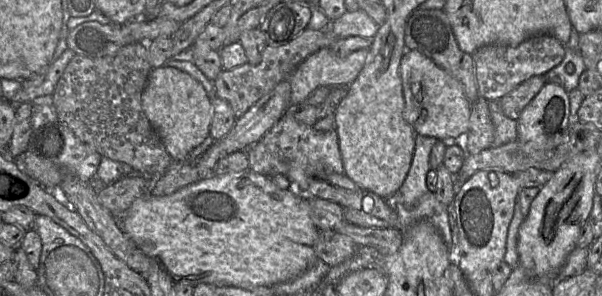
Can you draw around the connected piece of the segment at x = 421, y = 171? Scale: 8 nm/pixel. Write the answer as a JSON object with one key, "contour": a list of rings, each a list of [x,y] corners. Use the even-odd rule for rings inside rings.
{"contour":[[[416,134],[415,149],[410,169],[401,187],[393,197],[390,198],[390,202],[397,213],[396,228],[398,230],[404,233],[410,225],[420,220],[427,220],[438,230],[445,244],[451,251],[453,241],[449,225],[448,206],[441,203],[426,185],[426,175],[431,169],[429,164],[430,153],[437,141],[438,139],[434,137]]]}

